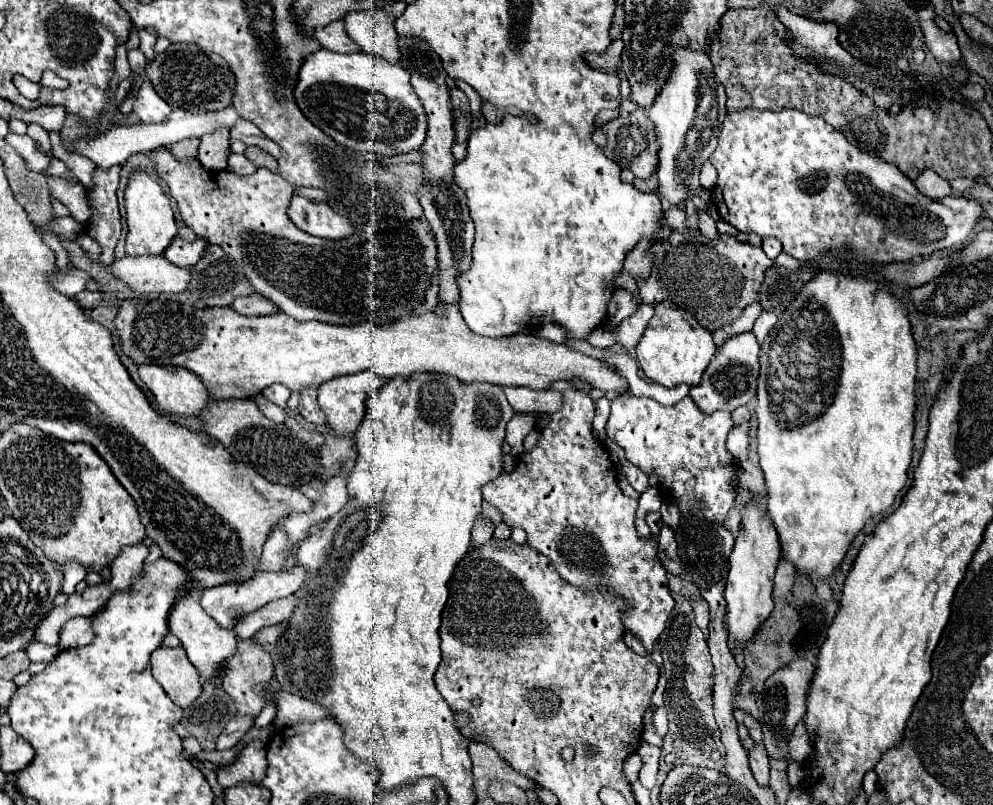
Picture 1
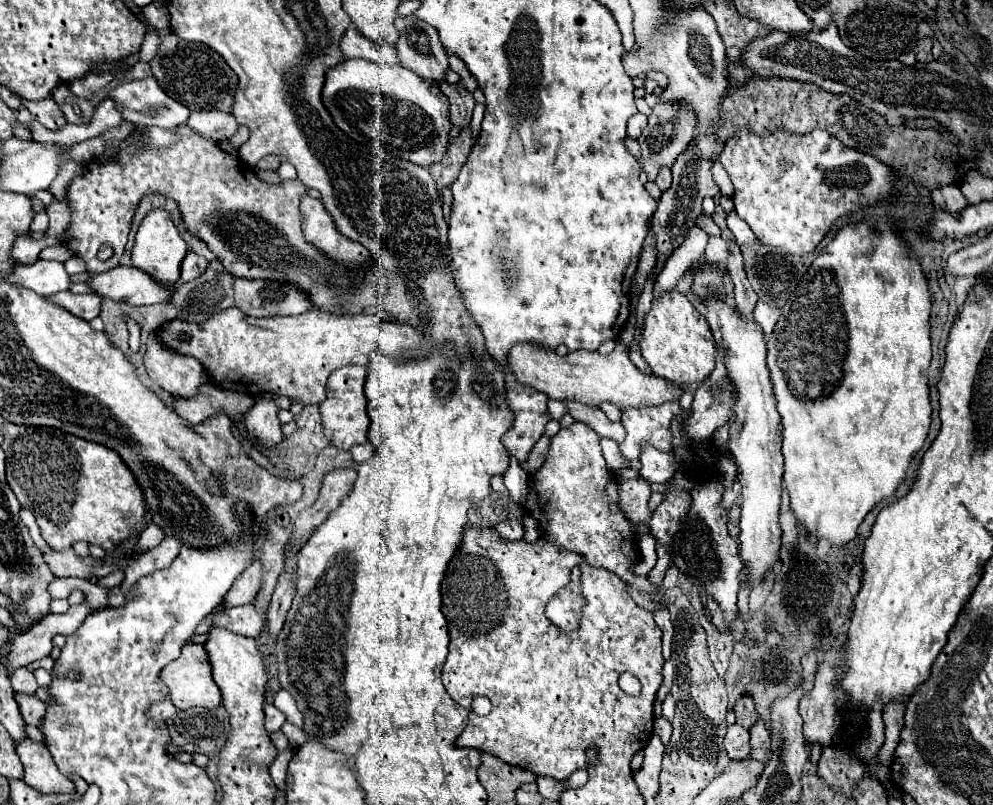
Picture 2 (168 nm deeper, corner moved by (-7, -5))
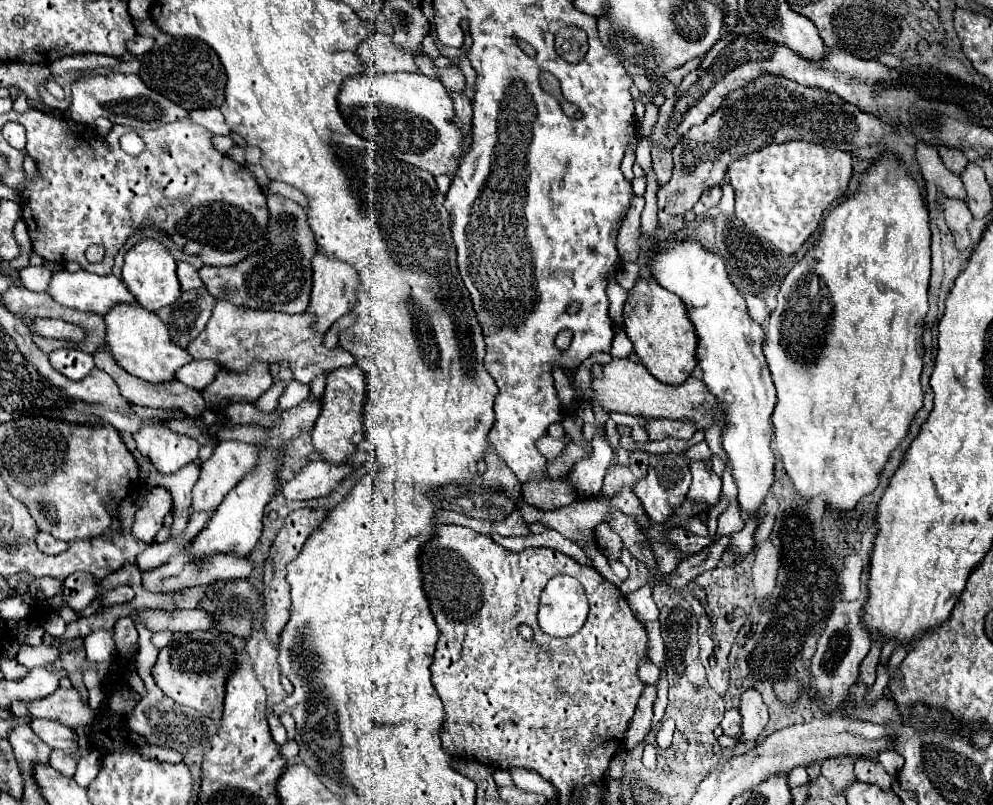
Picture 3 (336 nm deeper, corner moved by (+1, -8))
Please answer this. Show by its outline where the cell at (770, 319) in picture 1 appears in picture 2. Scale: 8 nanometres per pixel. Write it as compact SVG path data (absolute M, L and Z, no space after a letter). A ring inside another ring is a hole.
M761 299L757 301L757 305L755 305L755 309L753 309L753 317L755 317L755 321L763 327L763 331L765 331L765 335L769 335L771 331L773 331L773 327L775 327L775 323L777 323L777 319L779 319L779 309L777 307L773 307L773 305L769 305L769 303L761 303Z

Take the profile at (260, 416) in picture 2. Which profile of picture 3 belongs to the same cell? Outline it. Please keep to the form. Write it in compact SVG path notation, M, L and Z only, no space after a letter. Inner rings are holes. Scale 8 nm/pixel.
M219 442L213 456L201 464L201 476L199 476L197 484L193 486L191 508L195 512L213 512L221 504L221 498L229 490L233 490L247 474L251 474L255 470L255 466L259 464L259 452L261 452L261 448L257 444Z

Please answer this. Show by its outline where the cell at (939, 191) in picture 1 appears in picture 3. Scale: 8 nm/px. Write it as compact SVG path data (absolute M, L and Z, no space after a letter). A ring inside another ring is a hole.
M945 198L945 200L941 200L941 210L943 210L943 216L945 216L949 230L955 236L957 248L967 250L971 246L967 224L973 220L967 204L963 200L957 200L957 198Z

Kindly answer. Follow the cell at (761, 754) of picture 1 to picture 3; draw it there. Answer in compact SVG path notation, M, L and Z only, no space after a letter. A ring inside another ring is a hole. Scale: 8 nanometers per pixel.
M747 690L741 696L741 706L739 712L743 716L741 722L741 740L743 742L755 742L761 730L765 728L769 716L767 716L767 706L761 700L761 694L757 690Z

